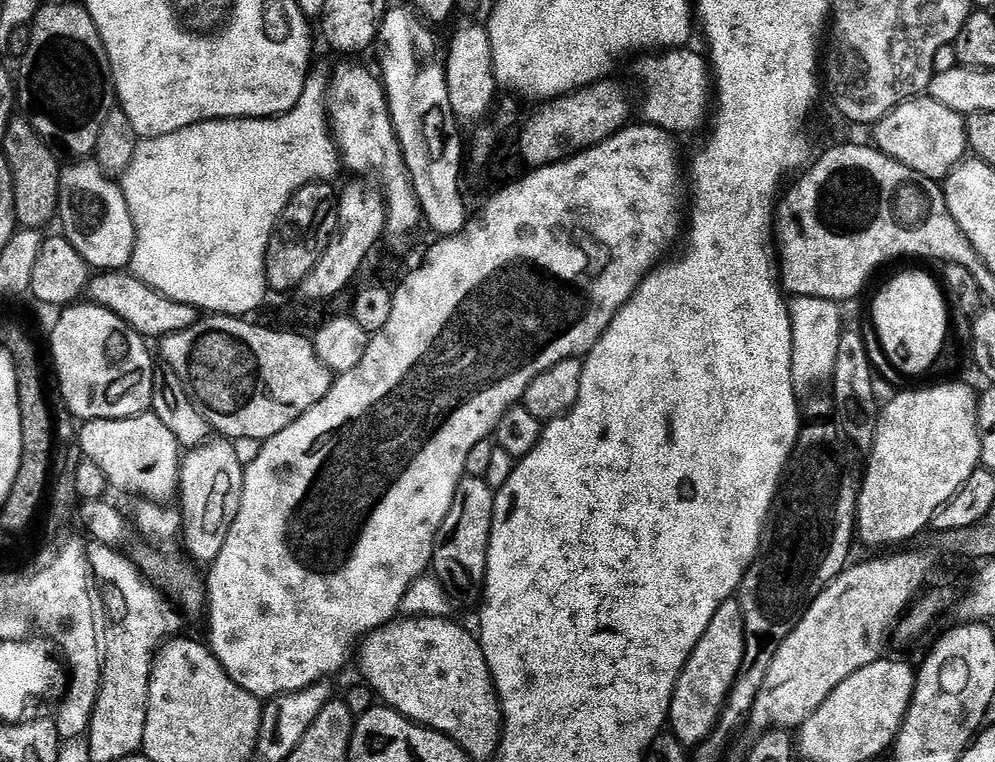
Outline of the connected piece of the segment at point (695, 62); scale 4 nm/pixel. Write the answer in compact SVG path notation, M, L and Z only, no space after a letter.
M680 51L644 54L636 64L636 80L644 91L643 119L669 134L694 131L710 112L709 61L701 53Z

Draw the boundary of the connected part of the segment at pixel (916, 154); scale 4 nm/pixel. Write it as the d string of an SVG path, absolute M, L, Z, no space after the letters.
M923 94L903 100L896 108L891 108L886 115L875 121L875 147L890 158L902 162L911 172L921 178L937 176L943 178L965 159L968 148L968 136L964 132L965 117L950 110L943 99L931 100Z

